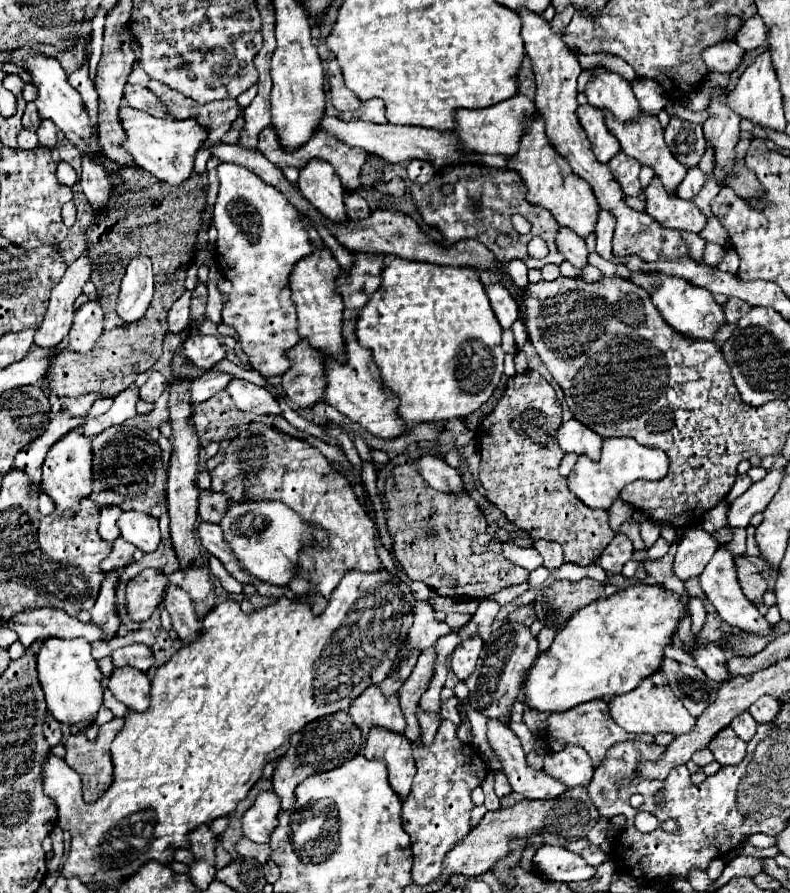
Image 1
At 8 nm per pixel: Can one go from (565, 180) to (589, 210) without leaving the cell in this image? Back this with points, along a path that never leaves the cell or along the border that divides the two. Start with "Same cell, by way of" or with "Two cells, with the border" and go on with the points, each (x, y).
Same cell, by way of (574, 196)

